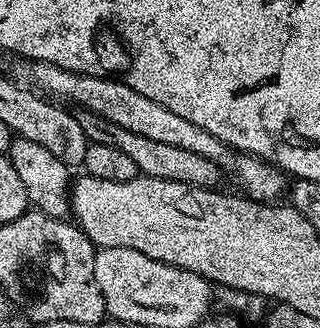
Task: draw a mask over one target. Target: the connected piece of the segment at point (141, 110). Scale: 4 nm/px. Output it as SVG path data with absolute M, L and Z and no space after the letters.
M30 61L27 64L26 77L31 86L39 94L53 99L58 103L65 103L70 107L87 109L112 123L116 127L124 127L124 131L136 131L136 135L144 135L160 143L168 143L172 147L180 147L183 151L193 151L196 155L204 155L204 159L212 159L223 174L235 177L242 184L241 192L255 201L273 202L278 192L285 190L288 185L287 174L271 165L268 161L261 161L251 153L239 153L230 145L225 145L216 135L208 135L204 127L196 127L196 123L188 123L180 115L168 111L168 107L160 107L160 103L152 103L140 91L132 91L123 81L112 77L89 77L87 73L73 73L52 63Z

